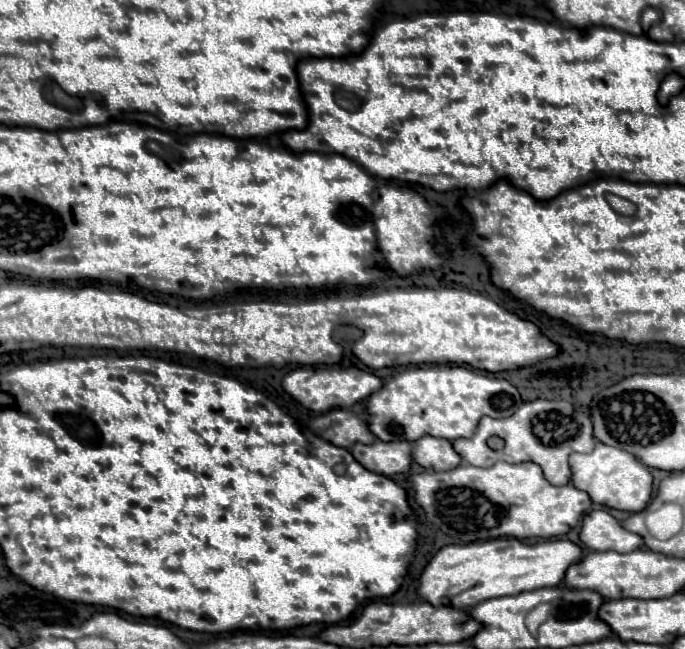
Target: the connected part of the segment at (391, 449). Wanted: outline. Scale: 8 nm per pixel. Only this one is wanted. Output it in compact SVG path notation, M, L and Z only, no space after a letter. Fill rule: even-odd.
M380 442L374 444L354 444L352 456L370 472L394 476L394 474L406 474L410 470L410 442Z

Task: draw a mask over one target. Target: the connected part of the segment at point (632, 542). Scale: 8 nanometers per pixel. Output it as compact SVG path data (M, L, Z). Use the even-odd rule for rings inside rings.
M592 510L582 518L580 542L588 550L614 550L614 552L632 552L642 546L642 538L624 530L616 518L604 510Z

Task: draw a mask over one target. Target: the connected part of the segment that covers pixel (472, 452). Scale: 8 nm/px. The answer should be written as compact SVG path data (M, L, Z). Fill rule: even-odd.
M532 400L524 402L512 416L508 418L488 418L484 416L478 424L478 430L472 438L458 438L452 442L456 454L472 466L492 466L498 460L508 464L534 462L542 468L544 478L552 486L564 486L570 482L568 456L572 452L590 452L596 440L592 438L592 422L588 422L588 414L578 412L570 402L564 400ZM490 436L500 436L504 440L504 448L494 452L486 446Z

